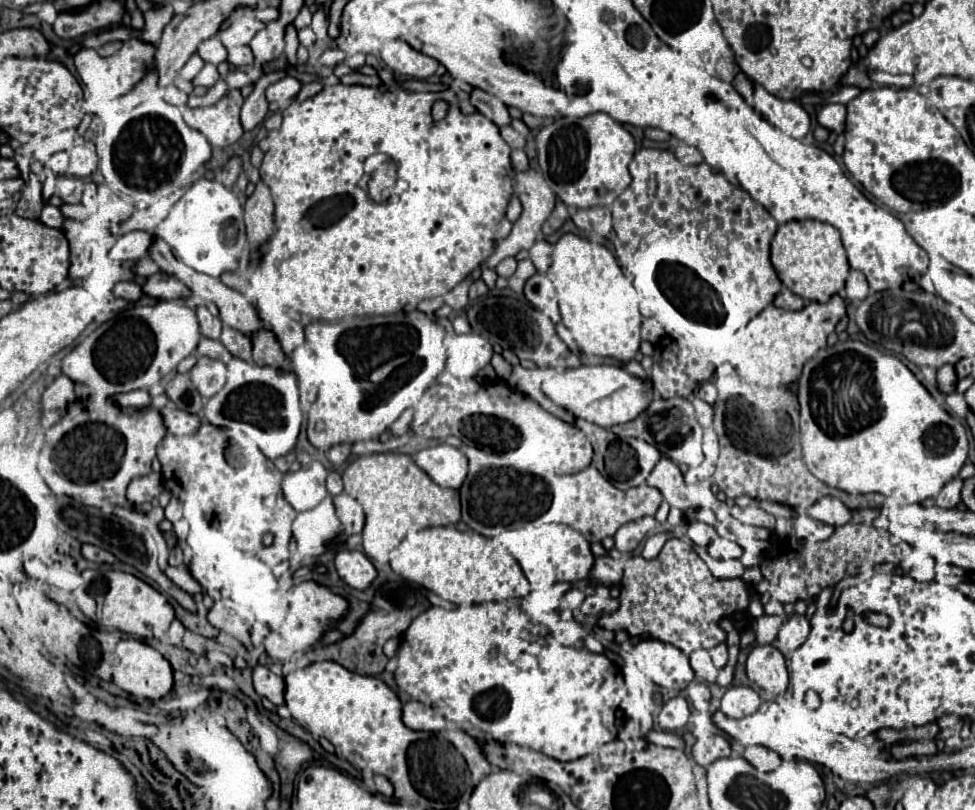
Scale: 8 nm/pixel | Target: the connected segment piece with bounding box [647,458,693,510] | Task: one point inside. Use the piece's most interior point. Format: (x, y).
(666, 477)

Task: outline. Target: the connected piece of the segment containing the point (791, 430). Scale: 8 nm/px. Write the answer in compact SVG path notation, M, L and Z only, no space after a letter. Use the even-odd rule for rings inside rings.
M791 388L767 390L767 410L763 412L775 412L773 422L769 422L769 414L759 420L763 412L759 412L757 406L743 396L719 396L713 408L713 428L721 444L713 480L725 496L737 498L745 494L757 500L771 500L787 506L811 506L823 496L841 496L841 490L825 486L807 470L803 462L799 446L799 402Z

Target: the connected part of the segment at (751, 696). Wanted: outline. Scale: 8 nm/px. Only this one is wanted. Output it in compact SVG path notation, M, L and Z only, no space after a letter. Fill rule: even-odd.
M729 686L721 698L721 712L729 718L743 718L759 708L761 700L757 692L749 686Z

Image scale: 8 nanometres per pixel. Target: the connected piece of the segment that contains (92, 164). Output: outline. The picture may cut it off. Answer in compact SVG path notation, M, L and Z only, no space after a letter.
M85 142L77 148L73 148L69 152L71 156L71 166L69 166L69 174L83 178L95 172L97 168L97 154L95 154L95 144L93 142Z

